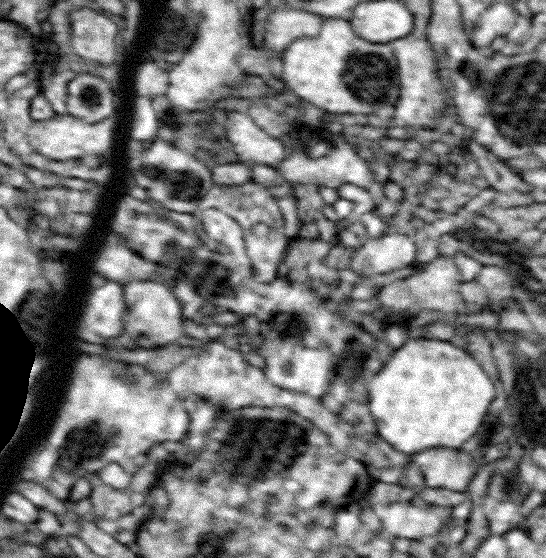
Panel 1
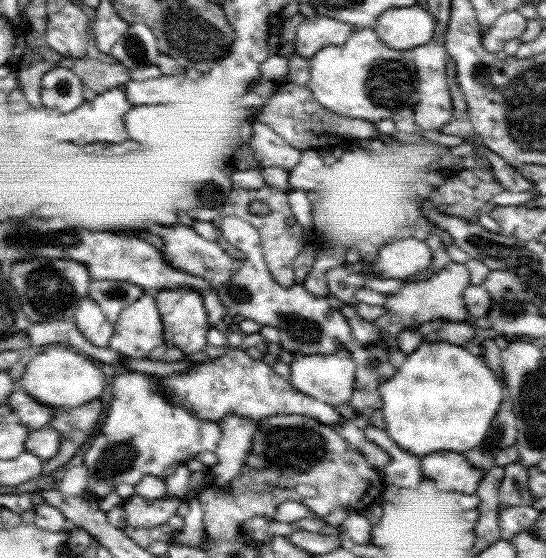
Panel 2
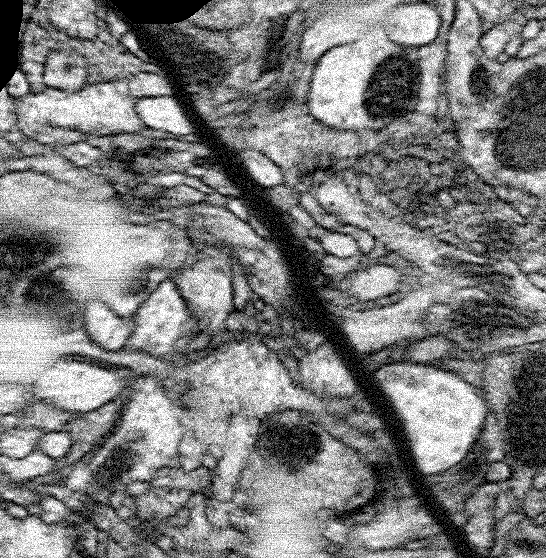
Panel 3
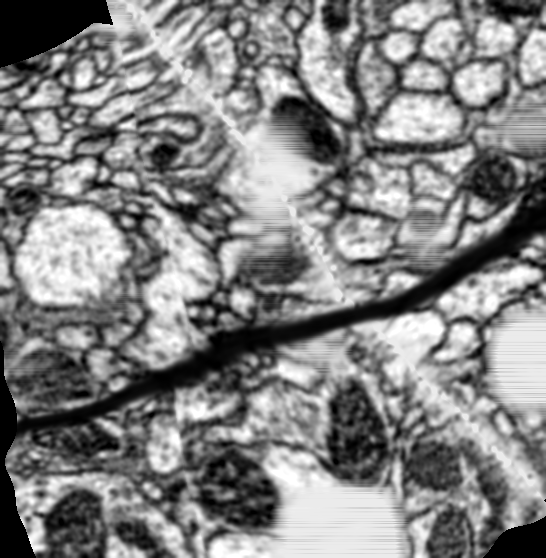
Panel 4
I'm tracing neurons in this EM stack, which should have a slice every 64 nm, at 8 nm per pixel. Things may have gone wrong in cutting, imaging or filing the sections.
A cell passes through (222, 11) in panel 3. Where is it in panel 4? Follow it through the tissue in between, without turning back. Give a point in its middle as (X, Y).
(432, 537)

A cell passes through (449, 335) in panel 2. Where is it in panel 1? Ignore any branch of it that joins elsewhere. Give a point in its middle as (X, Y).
(446, 332)

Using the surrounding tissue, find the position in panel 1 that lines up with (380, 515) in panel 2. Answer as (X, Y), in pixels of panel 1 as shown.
(369, 511)

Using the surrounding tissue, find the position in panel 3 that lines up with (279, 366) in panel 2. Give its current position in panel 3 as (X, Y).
(287, 357)

